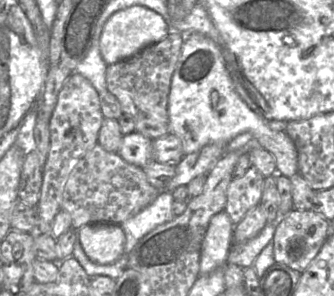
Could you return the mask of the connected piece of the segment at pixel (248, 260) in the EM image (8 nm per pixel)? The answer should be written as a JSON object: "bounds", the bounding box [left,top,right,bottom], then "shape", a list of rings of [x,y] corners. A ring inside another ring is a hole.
{"bounds":[227,223,276,268],"shape":[[[267,223],[255,238],[239,245],[233,244],[227,263],[231,262],[241,268],[253,268],[257,256],[267,244],[273,241],[275,229],[276,223]]]}

